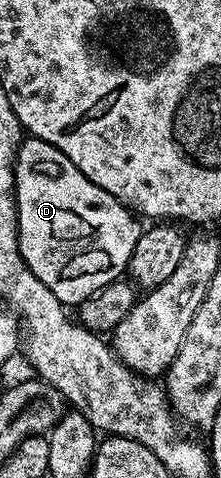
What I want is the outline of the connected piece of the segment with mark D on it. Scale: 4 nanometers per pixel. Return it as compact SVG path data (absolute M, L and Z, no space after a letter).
M33 136L21 140L20 149L16 152L16 218L18 219L18 243L22 259L30 267L30 271L38 279L42 279L42 283L50 287L50 291L54 291L56 298L66 307L76 307L80 302L94 296L100 289L116 281L127 270L128 261L134 251L134 243L138 243L142 232L142 225L139 225L141 222L137 220L131 209L127 209L121 201L114 199L114 195L102 191L102 187L90 183L90 179L86 179L86 175L82 175L82 171L78 171L78 167L74 167L74 163L70 163L66 155L62 155L62 151L58 151L50 143Z

